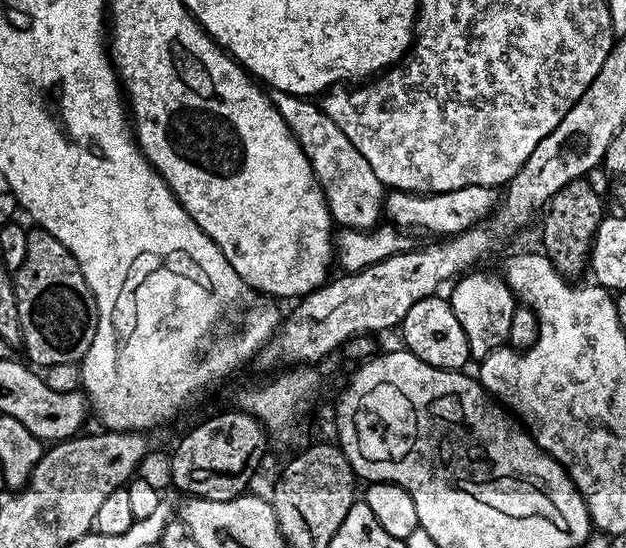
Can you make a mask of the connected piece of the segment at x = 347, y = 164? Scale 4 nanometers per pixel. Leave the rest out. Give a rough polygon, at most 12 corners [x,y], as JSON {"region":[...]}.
{"region":[[269,97],[323,190],[332,223],[374,231],[385,187],[310,97]]}

